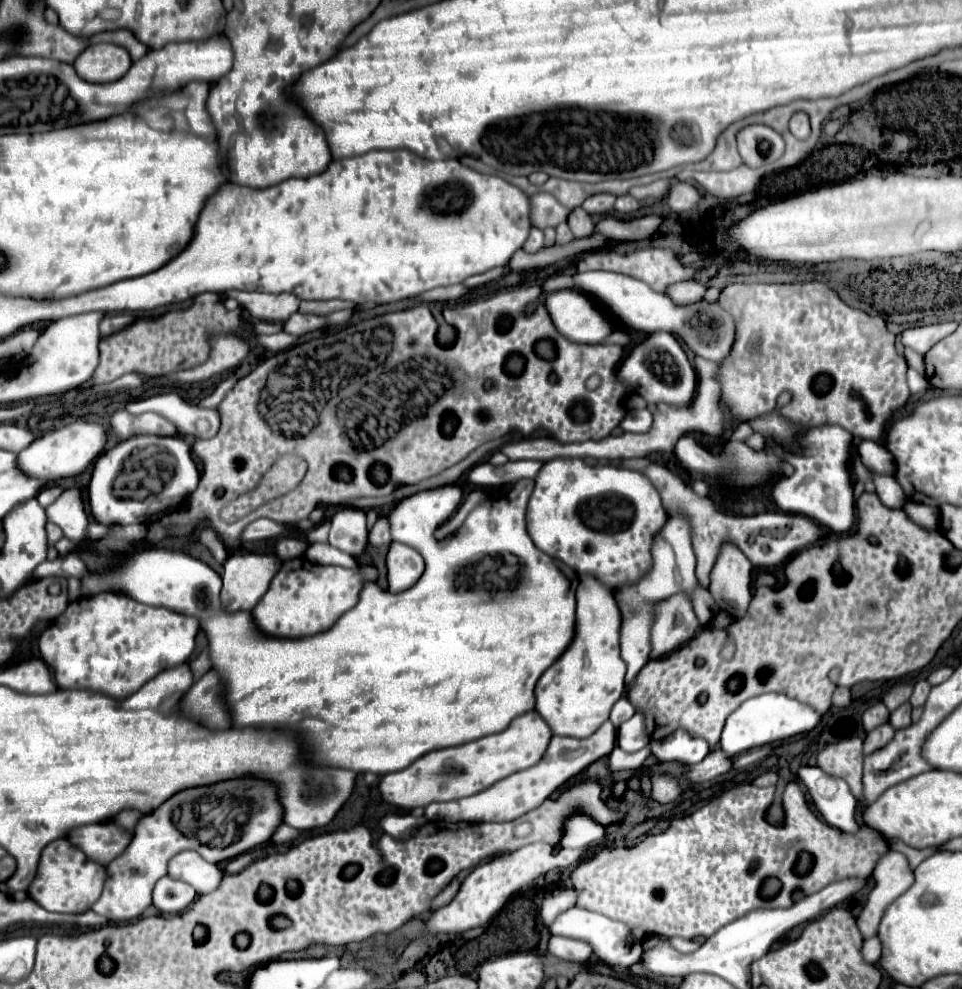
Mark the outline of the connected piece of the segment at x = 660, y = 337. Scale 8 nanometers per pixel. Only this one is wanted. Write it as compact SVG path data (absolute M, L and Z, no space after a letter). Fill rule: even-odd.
M663 331L651 333L643 343L629 351L625 361L621 363L619 377L629 385L637 385L637 393L649 405L667 403L675 407L685 407L693 399L697 389L697 373L693 363L689 361L681 343L673 335Z

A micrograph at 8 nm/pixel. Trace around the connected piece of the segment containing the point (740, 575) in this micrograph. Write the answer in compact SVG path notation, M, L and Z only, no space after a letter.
M723 545L711 571L709 591L717 605L737 619L747 613L751 603L751 563L735 545Z

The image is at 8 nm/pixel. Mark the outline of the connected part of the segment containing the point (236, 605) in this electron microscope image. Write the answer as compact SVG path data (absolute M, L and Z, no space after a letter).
M231 553L225 561L221 607L223 611L251 611L265 595L281 563L275 555Z

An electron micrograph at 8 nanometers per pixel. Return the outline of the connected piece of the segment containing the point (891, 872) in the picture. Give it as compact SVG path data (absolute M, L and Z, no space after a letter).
M889 851L877 863L873 879L875 879L875 887L869 893L867 905L863 907L861 915L857 917L857 925L865 939L877 935L879 921L881 921L885 909L889 907L889 903L893 903L901 893L905 893L915 881L913 871L909 869L907 857L897 851Z

